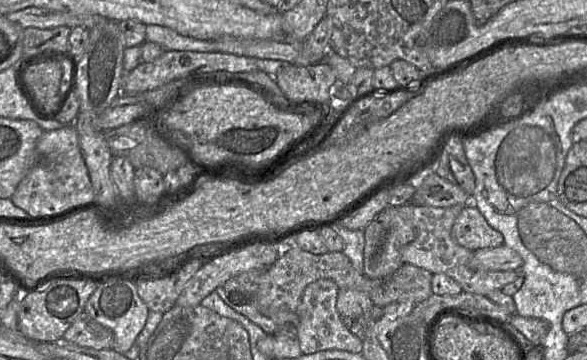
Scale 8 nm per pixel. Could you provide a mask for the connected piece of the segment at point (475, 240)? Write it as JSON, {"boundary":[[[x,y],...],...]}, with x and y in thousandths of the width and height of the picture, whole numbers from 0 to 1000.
{"boundary":[[[806,561],[792,569],[777,606],[768,656],[782,681],[801,697],[859,681],[855,650],[830,619]]]}

